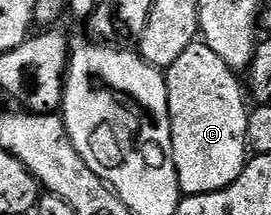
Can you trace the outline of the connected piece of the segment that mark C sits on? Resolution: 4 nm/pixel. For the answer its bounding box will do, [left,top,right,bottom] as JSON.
[165,40,248,196]

